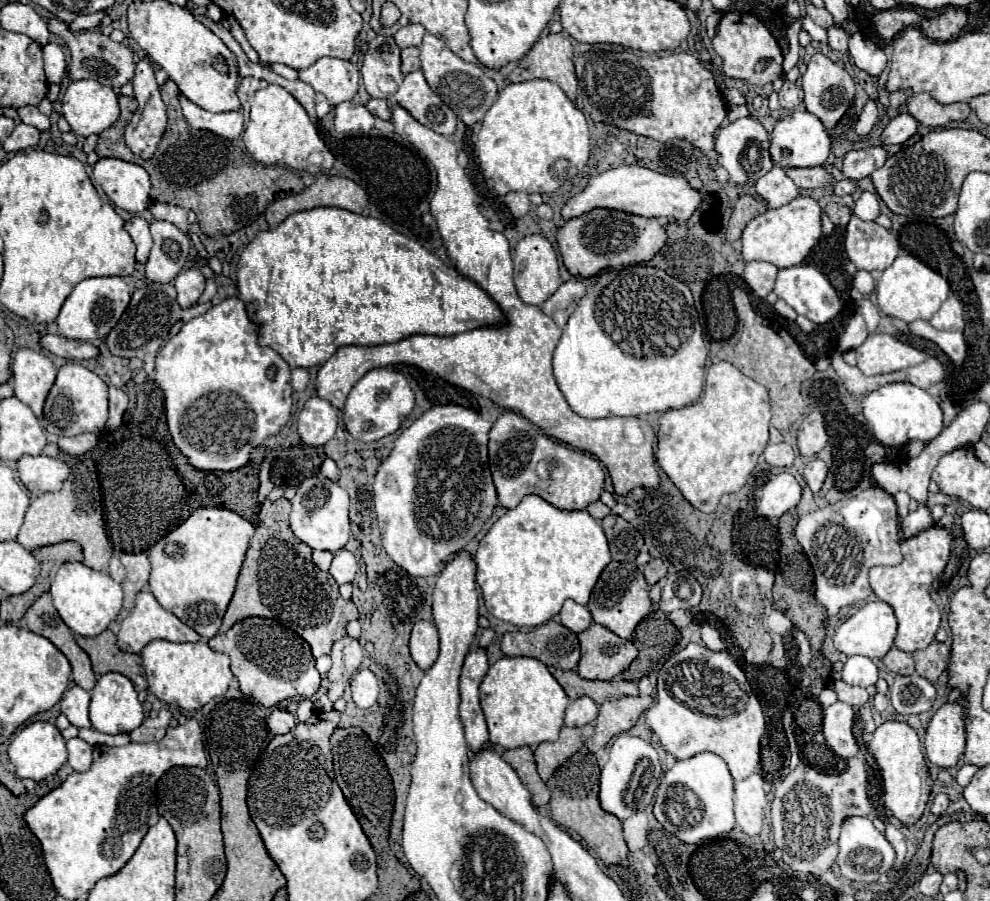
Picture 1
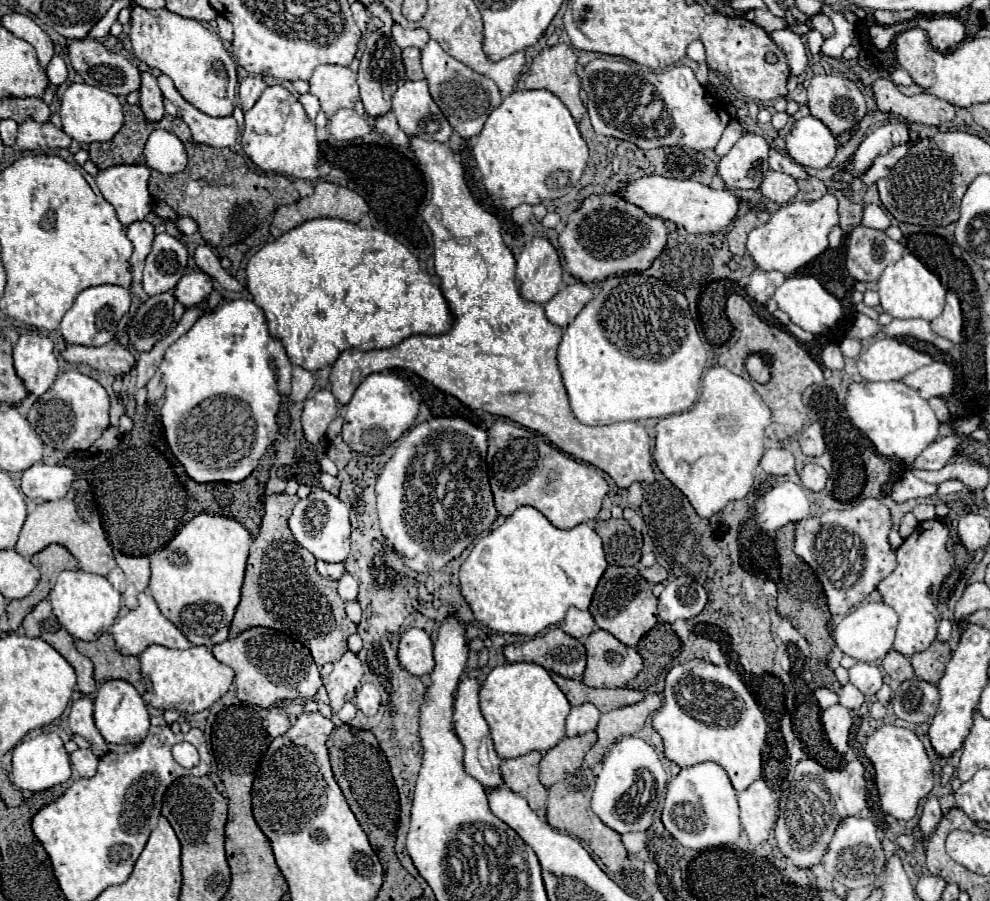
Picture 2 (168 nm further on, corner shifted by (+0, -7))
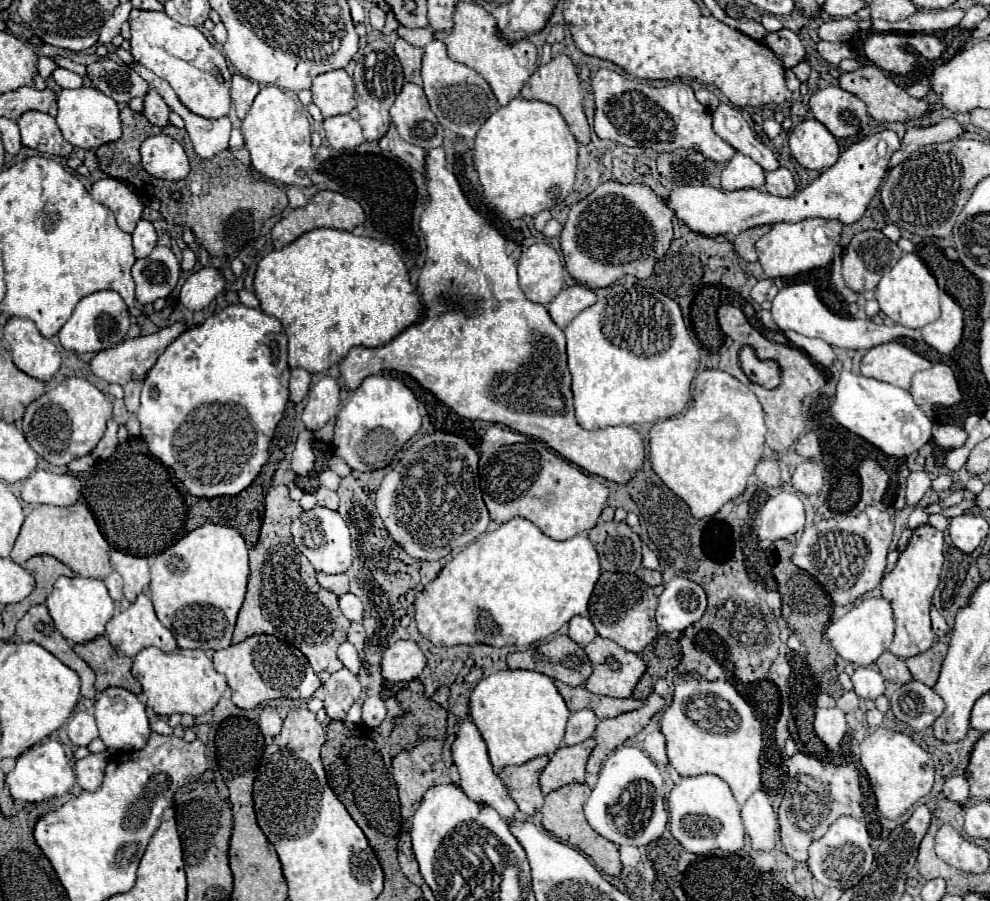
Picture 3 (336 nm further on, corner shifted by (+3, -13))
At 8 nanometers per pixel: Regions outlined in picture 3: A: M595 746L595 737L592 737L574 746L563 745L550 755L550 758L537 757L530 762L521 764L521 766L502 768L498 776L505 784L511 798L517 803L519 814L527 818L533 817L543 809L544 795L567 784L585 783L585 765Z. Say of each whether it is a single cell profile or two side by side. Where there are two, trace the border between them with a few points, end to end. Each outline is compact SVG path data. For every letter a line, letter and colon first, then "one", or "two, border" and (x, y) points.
A: two, border (550, 758), (538, 778), (538, 785), (544, 794)

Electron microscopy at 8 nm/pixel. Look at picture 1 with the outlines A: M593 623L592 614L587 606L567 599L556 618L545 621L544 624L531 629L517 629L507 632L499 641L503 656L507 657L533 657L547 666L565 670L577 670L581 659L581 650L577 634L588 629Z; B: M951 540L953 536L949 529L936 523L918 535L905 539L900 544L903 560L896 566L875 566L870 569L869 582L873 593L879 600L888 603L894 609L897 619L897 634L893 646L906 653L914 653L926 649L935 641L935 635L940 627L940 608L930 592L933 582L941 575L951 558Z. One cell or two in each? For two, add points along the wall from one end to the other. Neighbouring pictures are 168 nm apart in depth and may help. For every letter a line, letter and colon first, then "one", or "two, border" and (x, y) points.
A: two, border (555, 618), (566, 626), (576, 634)
B: one

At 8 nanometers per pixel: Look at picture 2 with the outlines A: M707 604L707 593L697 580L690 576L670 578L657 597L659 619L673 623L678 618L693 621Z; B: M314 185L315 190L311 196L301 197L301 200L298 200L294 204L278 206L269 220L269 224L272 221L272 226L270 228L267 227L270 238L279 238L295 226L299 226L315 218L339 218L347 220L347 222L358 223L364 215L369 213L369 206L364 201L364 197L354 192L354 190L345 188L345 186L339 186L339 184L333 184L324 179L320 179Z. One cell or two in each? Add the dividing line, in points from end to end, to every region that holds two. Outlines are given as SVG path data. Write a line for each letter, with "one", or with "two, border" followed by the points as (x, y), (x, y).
A: one
B: one

